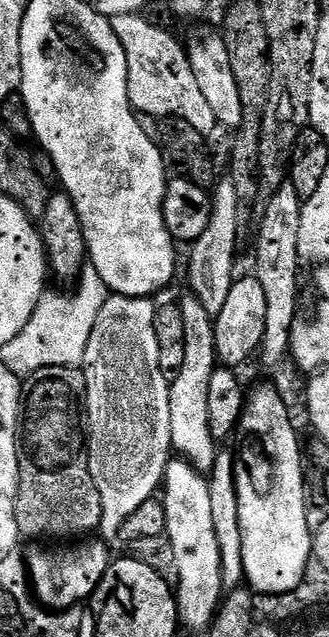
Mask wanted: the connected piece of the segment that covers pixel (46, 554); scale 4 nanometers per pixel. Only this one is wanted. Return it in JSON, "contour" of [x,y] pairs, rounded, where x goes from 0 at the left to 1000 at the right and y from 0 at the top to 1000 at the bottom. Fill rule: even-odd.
{"contour":[[[261,846],[228,862],[103,862],[76,870],[79,890],[103,936],[137,954],[155,959],[222,956],[258,940],[283,939],[298,917],[334,893],[340,873],[322,863],[325,851],[310,846]]]}

